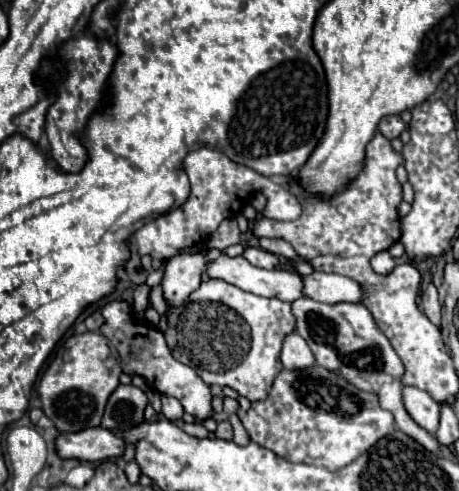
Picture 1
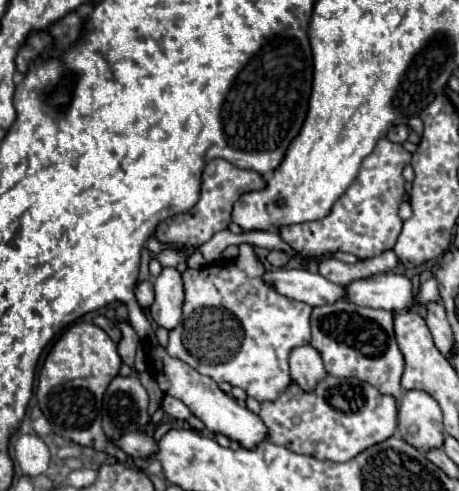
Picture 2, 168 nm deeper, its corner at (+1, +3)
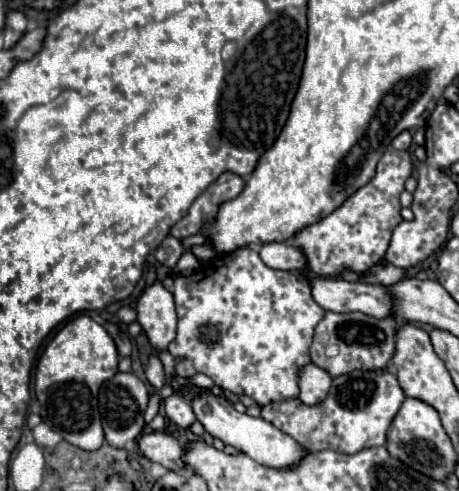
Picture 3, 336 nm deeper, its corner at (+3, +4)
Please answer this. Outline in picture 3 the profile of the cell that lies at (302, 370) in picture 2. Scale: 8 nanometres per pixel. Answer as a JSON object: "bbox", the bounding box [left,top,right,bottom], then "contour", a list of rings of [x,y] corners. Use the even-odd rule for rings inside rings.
{"bbox":[298,364,332,406],"contour":[[[308,364],[300,372],[300,396],[298,398],[308,406],[316,406],[326,398],[330,384],[332,384],[332,378],[328,376],[326,370],[318,368],[316,364]]]}

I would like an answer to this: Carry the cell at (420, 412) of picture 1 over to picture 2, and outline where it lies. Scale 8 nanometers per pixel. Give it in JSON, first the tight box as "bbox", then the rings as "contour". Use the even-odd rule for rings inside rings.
{"bbox":[398,391,442,453],"contour":[[[406,391],[400,399],[398,431],[422,453],[432,447],[442,447],[442,411],[436,399],[426,395],[426,391]]]}

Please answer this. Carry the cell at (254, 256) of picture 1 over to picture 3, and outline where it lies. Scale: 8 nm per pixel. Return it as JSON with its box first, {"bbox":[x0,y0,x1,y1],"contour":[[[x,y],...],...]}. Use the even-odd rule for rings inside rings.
{"bbox":[260,242,306,270],"contour":[[[292,242],[262,244],[260,258],[264,260],[266,266],[276,268],[276,270],[302,270],[302,268],[306,268],[304,252],[298,246],[294,246]]]}

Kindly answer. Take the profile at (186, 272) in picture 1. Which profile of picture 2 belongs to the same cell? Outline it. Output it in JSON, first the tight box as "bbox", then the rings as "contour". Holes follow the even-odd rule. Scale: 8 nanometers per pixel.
{"bbox":[150,267,184,331],"contour":[[[164,267],[162,273],[154,279],[154,291],[156,299],[150,307],[150,313],[158,325],[170,331],[182,321],[184,287],[180,271],[174,267]]]}

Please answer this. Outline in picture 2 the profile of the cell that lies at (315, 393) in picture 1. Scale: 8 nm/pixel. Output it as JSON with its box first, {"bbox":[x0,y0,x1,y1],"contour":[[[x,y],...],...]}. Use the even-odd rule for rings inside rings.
{"bbox":[258,375,398,461],"contour":[[[326,375],[322,381],[312,391],[300,389],[294,381],[286,391],[280,393],[276,401],[264,401],[258,417],[264,421],[268,433],[266,439],[274,445],[282,445],[294,453],[300,455],[310,455],[314,459],[328,459],[328,461],[350,461],[364,449],[388,439],[394,435],[398,427],[398,411],[396,411],[396,401],[390,395],[378,393],[372,385],[360,383],[358,379],[340,379]]]}

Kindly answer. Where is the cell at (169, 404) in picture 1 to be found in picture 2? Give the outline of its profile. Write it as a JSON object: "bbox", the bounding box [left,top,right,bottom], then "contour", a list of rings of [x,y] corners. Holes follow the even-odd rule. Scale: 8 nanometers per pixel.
{"bbox":[162,395,192,421],"contour":[[[164,395],[164,399],[162,399],[162,409],[166,411],[166,415],[170,415],[172,419],[180,419],[180,421],[186,421],[192,413],[190,413],[190,409],[180,401],[180,399],[176,399],[176,397],[172,397],[172,395]]]}

